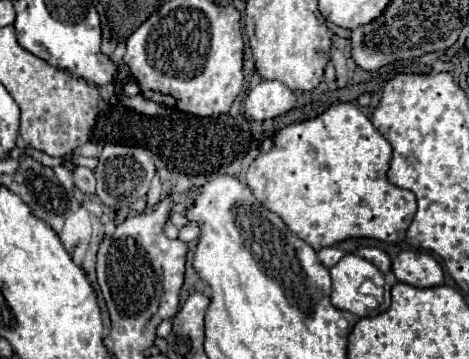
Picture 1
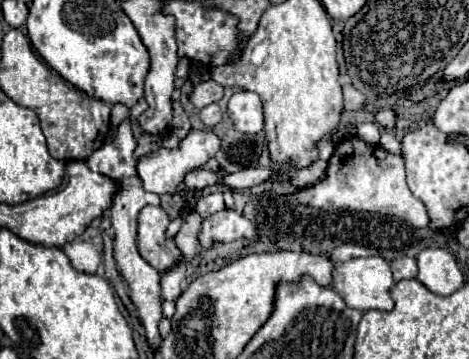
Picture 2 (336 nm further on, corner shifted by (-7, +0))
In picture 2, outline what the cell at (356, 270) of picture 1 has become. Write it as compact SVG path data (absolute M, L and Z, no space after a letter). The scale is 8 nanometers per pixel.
M379 256L353 258L353 260L337 264L335 270L333 270L333 284L331 286L345 300L345 304L349 308L357 308L361 312L367 312L367 310L393 310L391 288L395 286L395 280L391 276L389 262L379 258Z

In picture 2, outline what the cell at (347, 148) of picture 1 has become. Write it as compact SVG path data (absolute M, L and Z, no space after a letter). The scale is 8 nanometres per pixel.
M357 136L347 138L335 150L335 154L329 160L327 178L293 196L285 196L285 200L293 204L309 204L313 208L323 208L327 212L333 212L337 208L349 208L373 214L387 214L407 220L415 228L425 228L429 224L425 204L419 198L415 198L407 186L403 158L385 152L381 146L371 146L359 140Z

